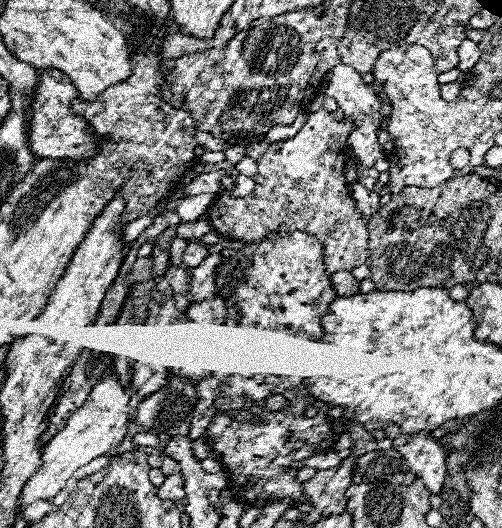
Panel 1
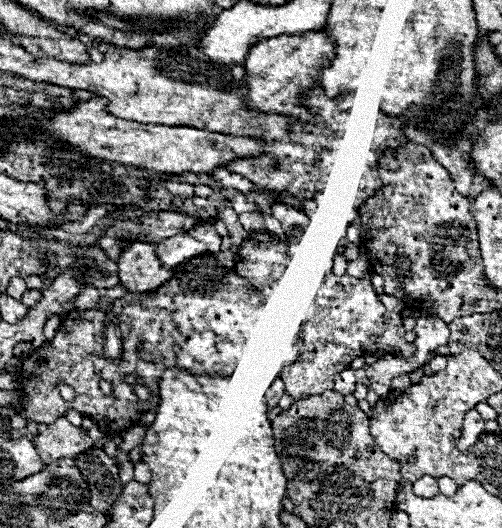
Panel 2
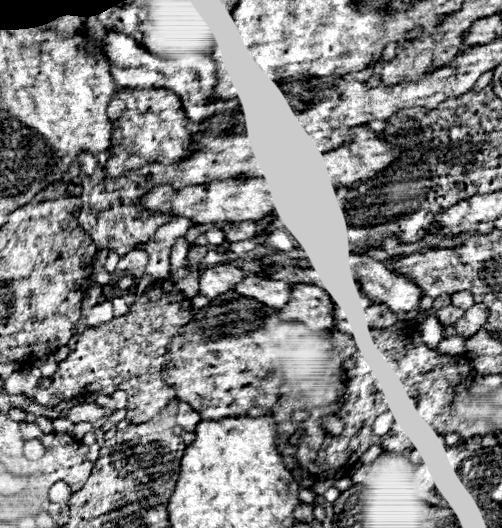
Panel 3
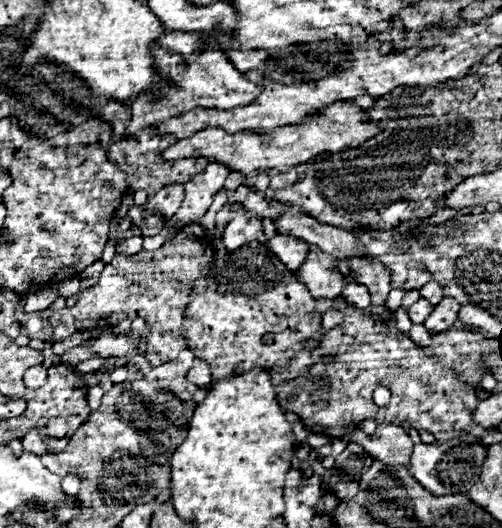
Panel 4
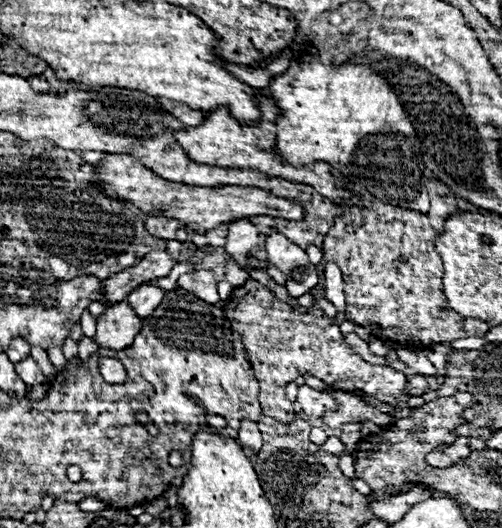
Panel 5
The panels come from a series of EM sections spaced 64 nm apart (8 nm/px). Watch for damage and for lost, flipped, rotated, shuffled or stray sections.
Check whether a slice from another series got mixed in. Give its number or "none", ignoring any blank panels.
none

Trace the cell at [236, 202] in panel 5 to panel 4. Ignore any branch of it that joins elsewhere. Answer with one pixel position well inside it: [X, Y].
[341, 125]

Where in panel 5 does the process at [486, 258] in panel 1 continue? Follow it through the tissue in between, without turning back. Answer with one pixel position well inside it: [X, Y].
[313, 512]

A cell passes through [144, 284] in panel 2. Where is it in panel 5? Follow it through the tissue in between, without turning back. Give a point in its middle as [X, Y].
[119, 326]

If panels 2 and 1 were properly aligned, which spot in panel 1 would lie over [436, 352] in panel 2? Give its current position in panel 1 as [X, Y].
[366, 88]

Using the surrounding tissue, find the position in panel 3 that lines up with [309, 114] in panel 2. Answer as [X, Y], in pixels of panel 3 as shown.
[119, 163]

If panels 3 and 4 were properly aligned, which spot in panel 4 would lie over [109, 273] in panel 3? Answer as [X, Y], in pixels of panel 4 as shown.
[139, 210]

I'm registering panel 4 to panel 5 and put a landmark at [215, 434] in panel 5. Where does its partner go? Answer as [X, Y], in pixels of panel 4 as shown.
[240, 375]

